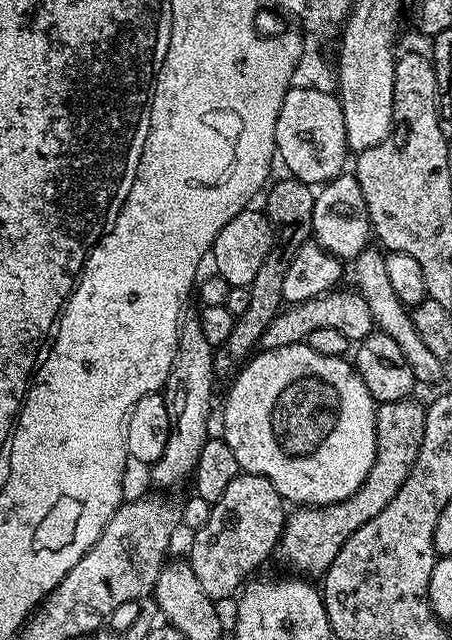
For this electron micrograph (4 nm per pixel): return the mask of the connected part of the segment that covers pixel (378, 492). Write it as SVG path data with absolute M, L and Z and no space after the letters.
M401 398L399 402L384 402L376 410L376 460L372 464L372 472L360 484L360 488L348 500L328 504L327 506L302 506L289 515L286 527L282 529L282 539L278 541L277 553L291 566L298 576L325 575L326 569L336 560L336 552L344 548L348 536L356 532L372 516L384 512L400 490L400 484L412 472L412 464L416 464L416 456L420 452L420 444L424 440L424 424L426 423L426 406L417 406L410 398Z

